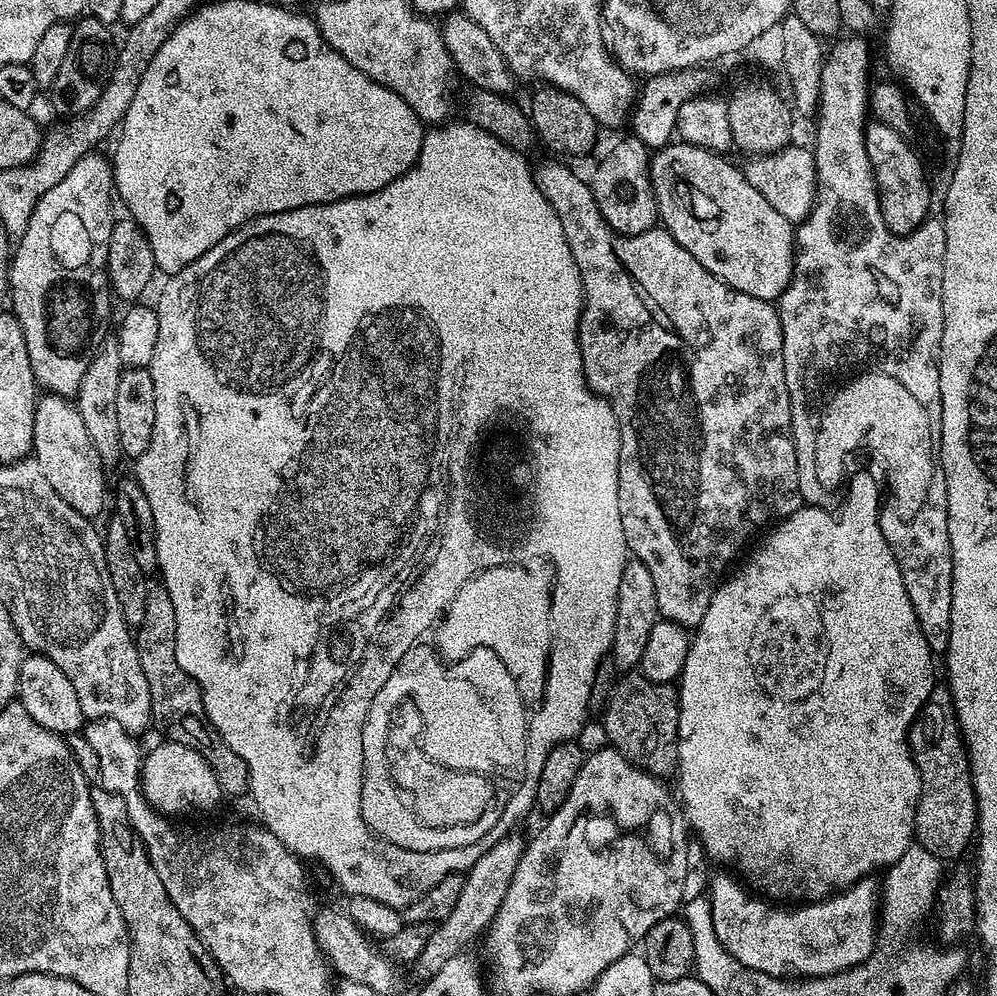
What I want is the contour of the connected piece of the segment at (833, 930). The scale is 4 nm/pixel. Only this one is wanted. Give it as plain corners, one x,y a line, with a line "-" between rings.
720,872
706,889
708,905
712,907
712,925
716,936
734,958
751,968
770,973
771,976
795,974
800,978
833,976
845,968
861,964
872,955
878,939
878,905
882,899
882,888
875,879
865,878
849,884
843,890
813,899
812,904
800,904
797,908
775,908
756,896
751,896
739,879
731,880

